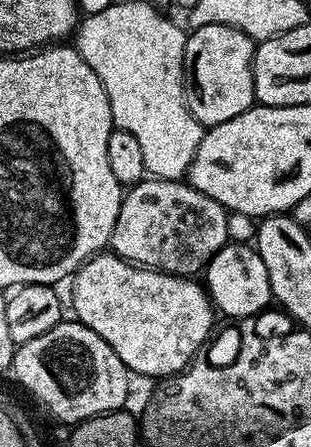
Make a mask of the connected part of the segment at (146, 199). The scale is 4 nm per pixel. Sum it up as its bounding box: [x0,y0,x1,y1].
[109,178,229,277]

